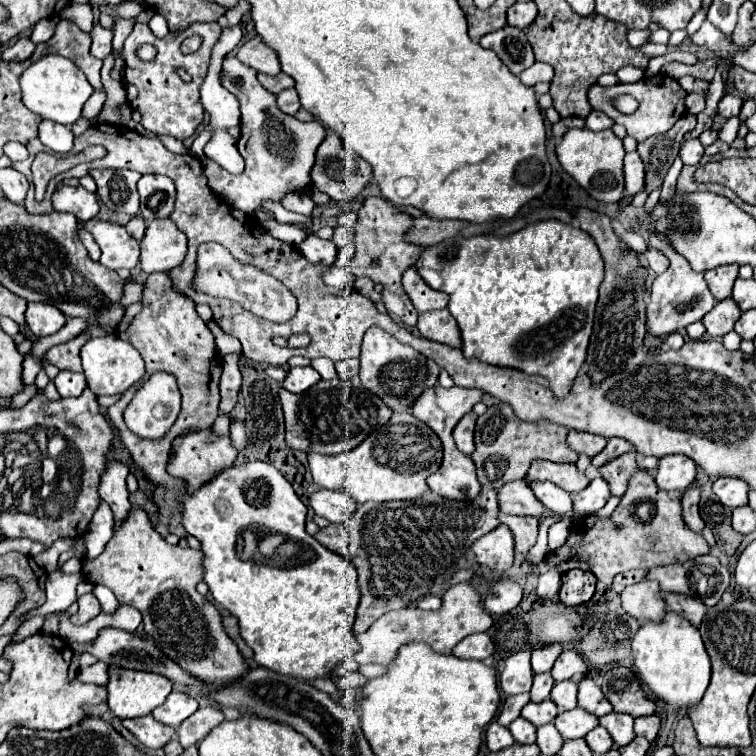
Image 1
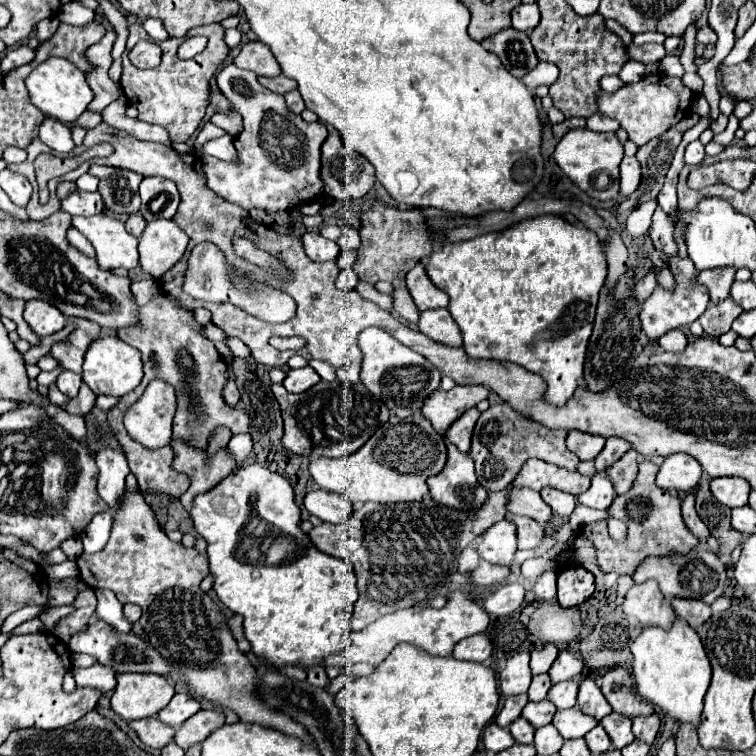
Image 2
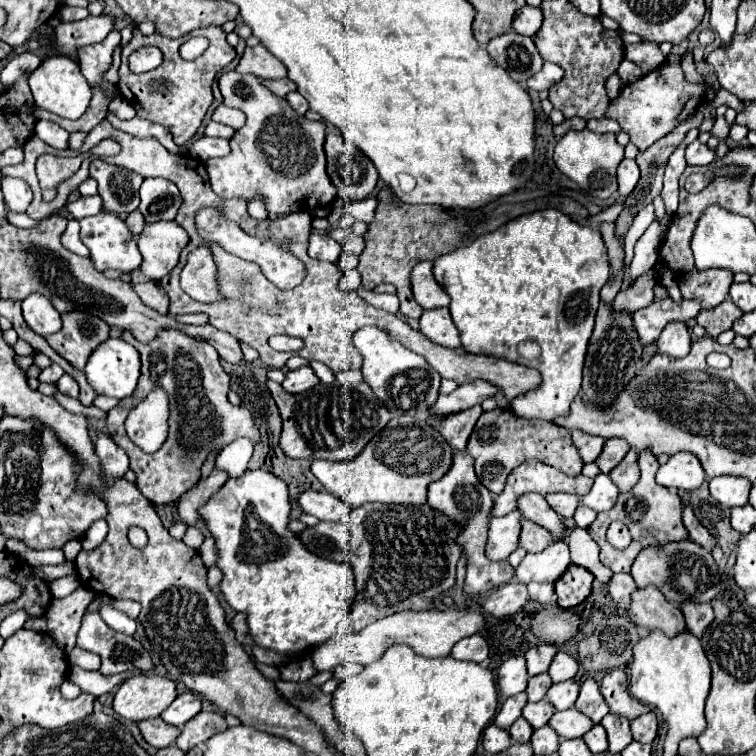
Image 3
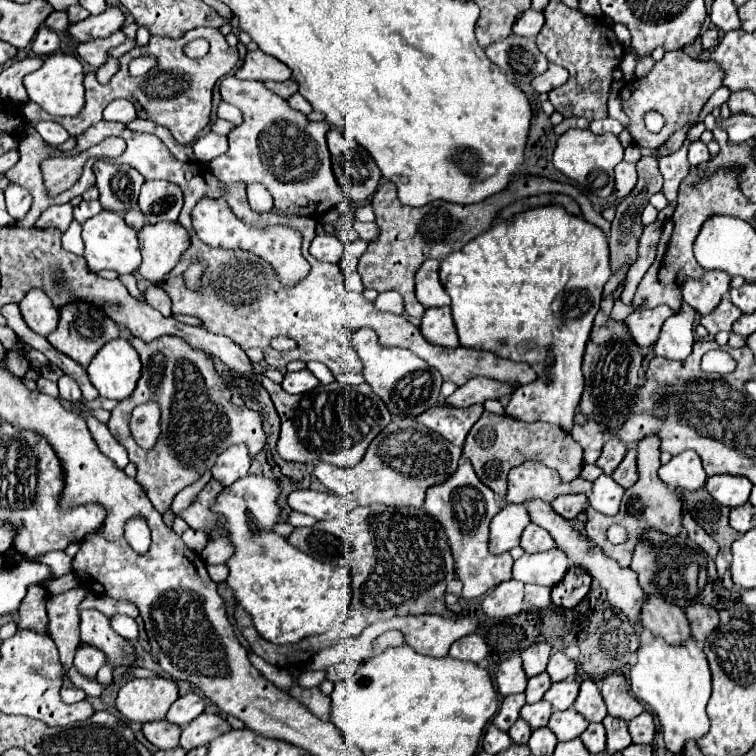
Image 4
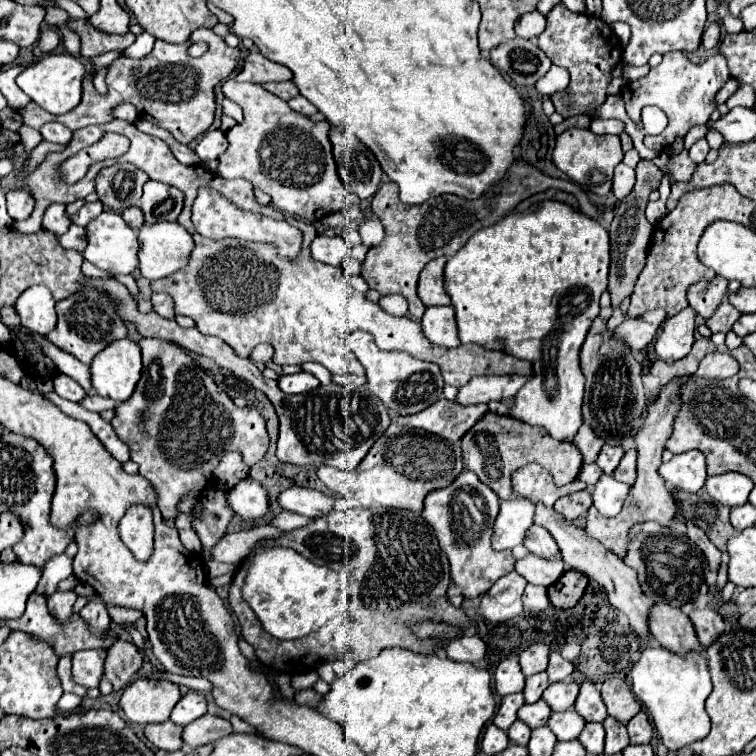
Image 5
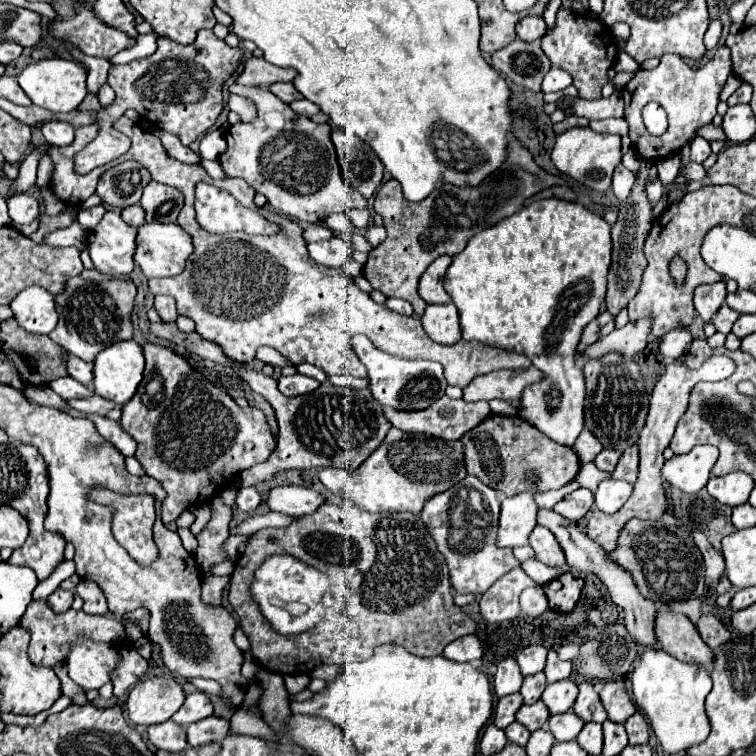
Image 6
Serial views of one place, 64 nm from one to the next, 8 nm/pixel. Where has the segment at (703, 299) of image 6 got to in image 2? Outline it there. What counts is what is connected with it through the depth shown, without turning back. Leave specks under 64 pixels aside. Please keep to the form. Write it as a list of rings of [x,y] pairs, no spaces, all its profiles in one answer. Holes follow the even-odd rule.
[[[714,268],[714,270],[702,270],[696,274],[694,282],[708,288],[710,304],[718,304],[730,296],[730,286],[734,282],[734,268]]]

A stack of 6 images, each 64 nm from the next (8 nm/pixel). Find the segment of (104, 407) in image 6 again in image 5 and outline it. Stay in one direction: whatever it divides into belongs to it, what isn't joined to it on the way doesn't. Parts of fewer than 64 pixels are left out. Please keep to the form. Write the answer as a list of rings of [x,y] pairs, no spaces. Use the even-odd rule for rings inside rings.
[[[90,394],[90,396],[82,398],[78,404],[84,406],[86,410],[92,410],[92,412],[104,412],[104,410],[116,408],[116,402],[114,402],[114,400],[102,398],[102,396],[98,396],[98,394]]]

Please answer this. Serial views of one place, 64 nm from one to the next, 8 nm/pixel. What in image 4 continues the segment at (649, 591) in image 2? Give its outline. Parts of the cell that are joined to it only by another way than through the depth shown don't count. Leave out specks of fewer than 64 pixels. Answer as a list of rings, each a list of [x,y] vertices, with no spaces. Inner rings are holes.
[[[646,596],[640,620],[644,628],[648,628],[656,638],[662,638],[668,644],[678,646],[692,638],[686,612],[676,604],[660,600],[660,596]]]

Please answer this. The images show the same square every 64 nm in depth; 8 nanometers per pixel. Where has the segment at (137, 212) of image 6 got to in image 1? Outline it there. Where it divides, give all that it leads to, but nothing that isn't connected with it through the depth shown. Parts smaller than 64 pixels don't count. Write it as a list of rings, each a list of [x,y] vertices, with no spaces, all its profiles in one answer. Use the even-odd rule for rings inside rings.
[[[134,216],[128,224],[126,224],[126,230],[136,238],[136,240],[142,240],[144,236],[144,230],[146,230],[146,224],[144,224],[144,218],[142,216]]]

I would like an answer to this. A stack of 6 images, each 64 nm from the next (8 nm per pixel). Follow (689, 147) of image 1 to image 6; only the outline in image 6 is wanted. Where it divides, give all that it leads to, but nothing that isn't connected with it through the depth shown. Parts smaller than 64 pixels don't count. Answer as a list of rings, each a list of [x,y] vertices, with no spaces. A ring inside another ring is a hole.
[[[696,136],[692,140],[692,144],[690,144],[690,160],[692,162],[704,162],[710,154],[712,154],[710,142],[704,140],[704,138],[700,138],[700,136]]]

